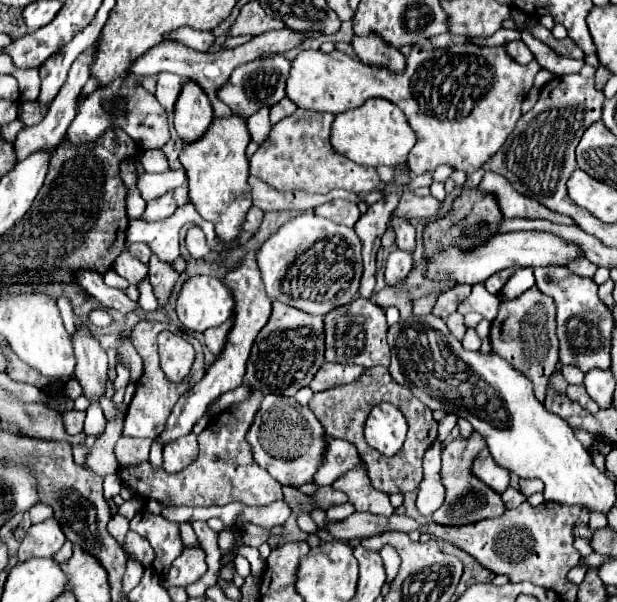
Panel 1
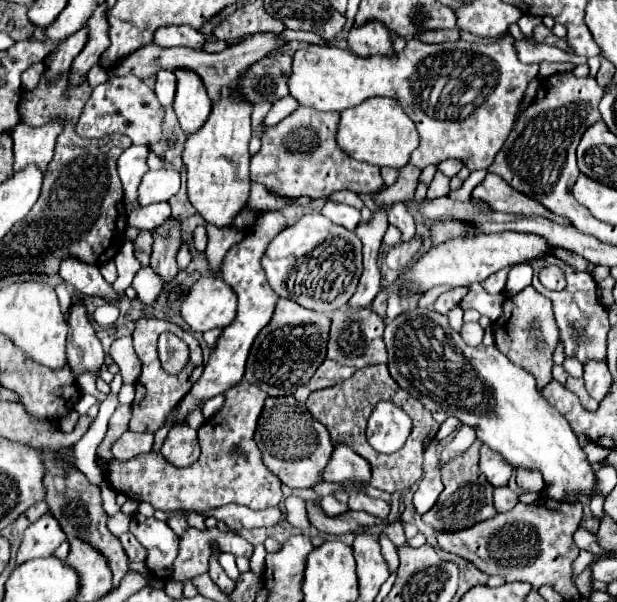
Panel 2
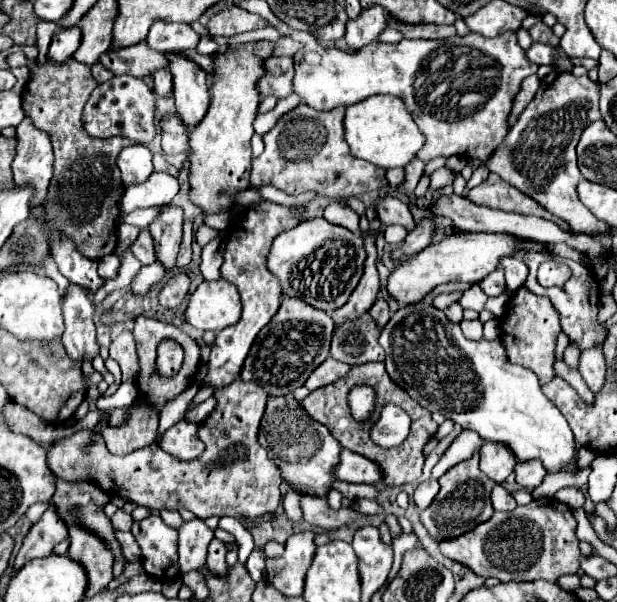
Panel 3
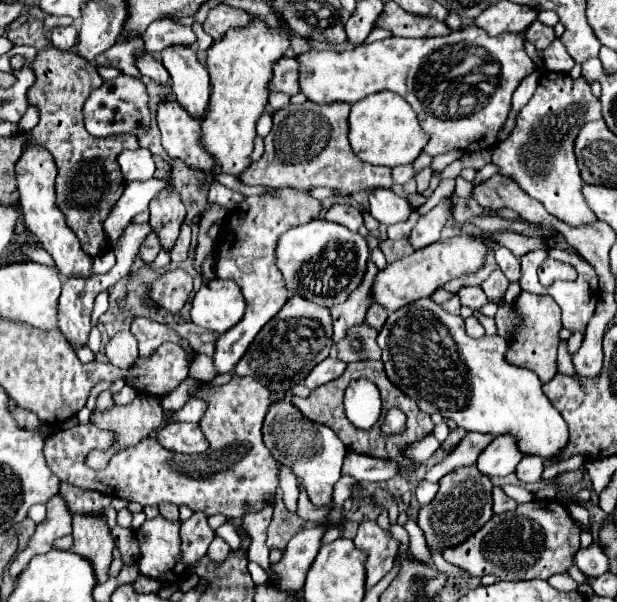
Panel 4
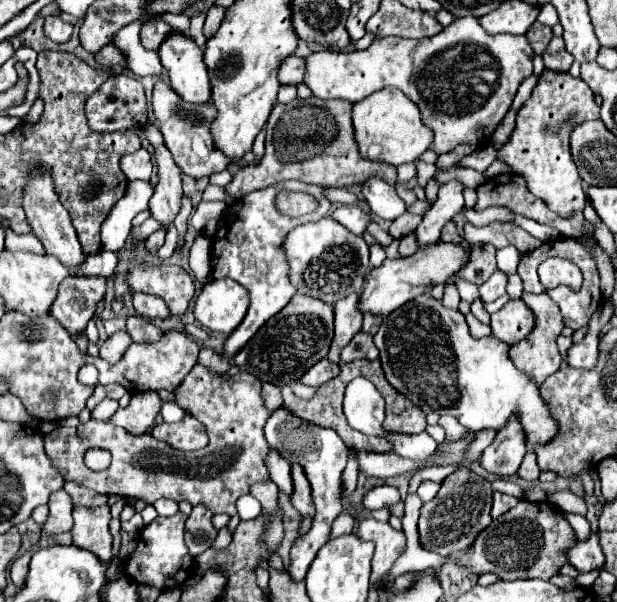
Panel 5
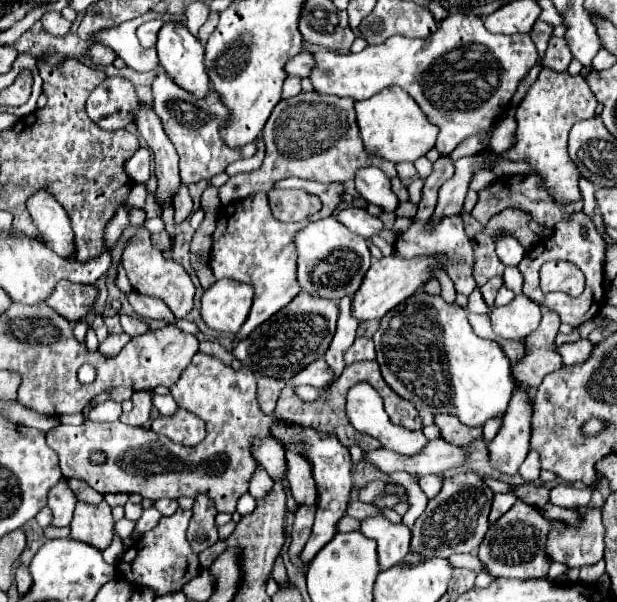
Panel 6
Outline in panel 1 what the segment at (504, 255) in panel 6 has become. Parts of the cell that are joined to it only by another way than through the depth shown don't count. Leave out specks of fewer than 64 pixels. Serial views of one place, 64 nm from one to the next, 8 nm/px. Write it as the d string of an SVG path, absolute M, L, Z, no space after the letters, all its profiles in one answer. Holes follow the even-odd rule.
M518 268L508 282L502 288L502 300L512 300L516 296L520 296L524 290L534 286L534 272L532 268Z

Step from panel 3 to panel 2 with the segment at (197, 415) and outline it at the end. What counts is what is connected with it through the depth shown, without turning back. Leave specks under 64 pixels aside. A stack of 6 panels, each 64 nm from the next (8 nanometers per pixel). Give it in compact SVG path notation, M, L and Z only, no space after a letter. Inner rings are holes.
M212 396L210 400L206 400L204 404L202 404L202 414L204 414L204 418L208 420L210 416L214 416L218 410L220 410L220 406L222 406L224 401L224 396Z

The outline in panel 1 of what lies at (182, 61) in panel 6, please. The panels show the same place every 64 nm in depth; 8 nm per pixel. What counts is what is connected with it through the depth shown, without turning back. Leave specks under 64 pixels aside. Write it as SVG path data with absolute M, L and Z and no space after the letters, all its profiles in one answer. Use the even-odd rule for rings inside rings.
M186 80L174 106L174 126L180 138L184 142L198 140L208 130L212 118L214 110L206 92L192 80Z

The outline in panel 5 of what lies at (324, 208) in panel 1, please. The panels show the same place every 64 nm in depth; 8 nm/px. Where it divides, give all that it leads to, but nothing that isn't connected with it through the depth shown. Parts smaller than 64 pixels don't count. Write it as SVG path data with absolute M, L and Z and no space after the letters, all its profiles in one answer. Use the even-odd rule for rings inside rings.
M348 204L348 206L338 206L332 214L332 218L336 222L340 222L342 226L346 226L350 232L354 232L356 236L362 236L368 228L368 224L372 222L370 212L364 210L362 206L356 204Z

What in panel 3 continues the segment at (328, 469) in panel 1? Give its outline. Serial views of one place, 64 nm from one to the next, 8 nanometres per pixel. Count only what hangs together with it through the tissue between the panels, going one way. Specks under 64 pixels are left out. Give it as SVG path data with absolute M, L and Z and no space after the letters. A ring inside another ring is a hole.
M342 450L342 458L340 464L336 466L336 478L344 480L344 482L364 482L364 484L374 484L378 480L382 480L382 470L376 462L350 452L350 450Z

